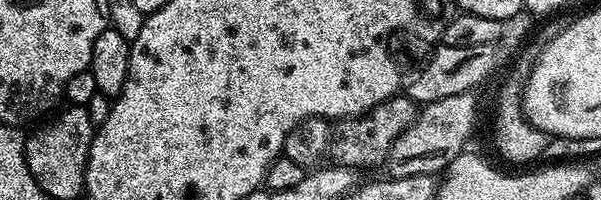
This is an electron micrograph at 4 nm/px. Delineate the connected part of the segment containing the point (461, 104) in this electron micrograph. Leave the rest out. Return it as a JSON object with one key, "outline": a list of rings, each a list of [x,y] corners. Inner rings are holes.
{"outline":[[[468,92],[457,96],[445,96],[445,100],[428,102],[389,152],[385,166],[391,169],[391,178],[408,178],[418,174],[434,174],[446,171],[458,154],[468,149],[467,141],[475,130],[475,97]]]}

